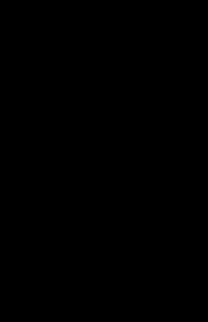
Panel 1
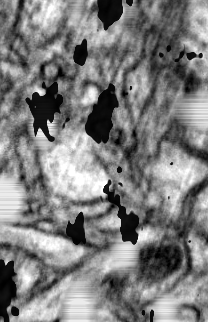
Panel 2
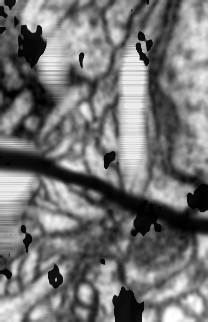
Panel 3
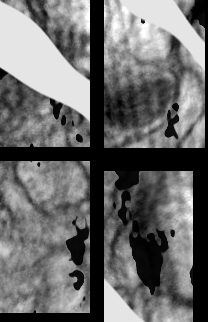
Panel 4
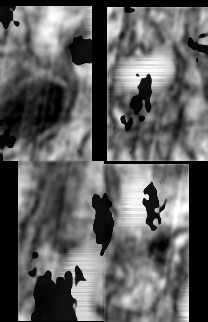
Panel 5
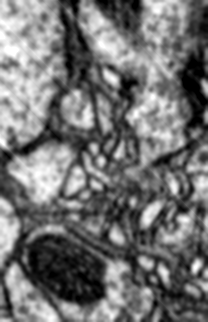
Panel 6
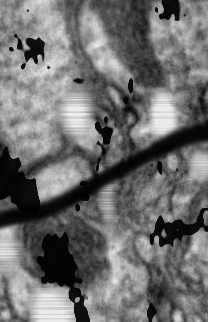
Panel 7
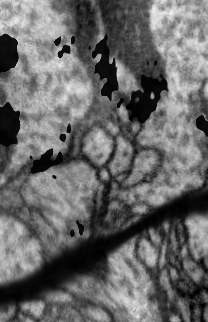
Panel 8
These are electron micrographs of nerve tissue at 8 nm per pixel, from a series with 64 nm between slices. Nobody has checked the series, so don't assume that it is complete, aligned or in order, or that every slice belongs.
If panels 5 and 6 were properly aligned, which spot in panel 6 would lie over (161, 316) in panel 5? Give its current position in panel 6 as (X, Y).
(130, 152)

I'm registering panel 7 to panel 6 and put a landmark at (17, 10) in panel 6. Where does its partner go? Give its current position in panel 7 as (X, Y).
(22, 29)

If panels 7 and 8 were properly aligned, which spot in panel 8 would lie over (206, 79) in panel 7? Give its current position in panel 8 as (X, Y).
(205, 70)

